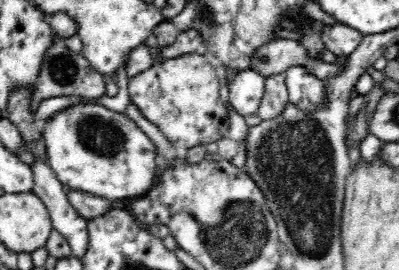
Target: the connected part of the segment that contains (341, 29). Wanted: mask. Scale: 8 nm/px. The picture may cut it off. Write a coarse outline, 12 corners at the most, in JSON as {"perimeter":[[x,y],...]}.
{"perimeter":[[320,22],[326,49],[336,57],[348,56],[363,36],[340,22]]}

